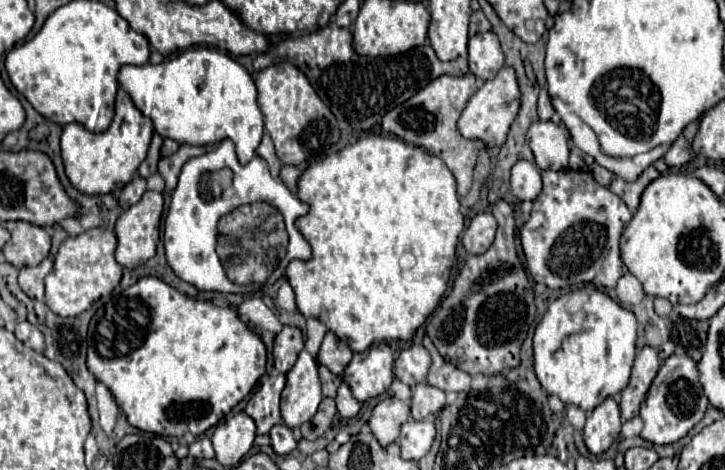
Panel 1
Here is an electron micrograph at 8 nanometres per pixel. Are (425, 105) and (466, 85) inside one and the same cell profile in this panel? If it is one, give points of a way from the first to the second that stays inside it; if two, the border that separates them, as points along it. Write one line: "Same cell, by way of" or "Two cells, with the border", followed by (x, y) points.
Same cell, by way of (444, 86)

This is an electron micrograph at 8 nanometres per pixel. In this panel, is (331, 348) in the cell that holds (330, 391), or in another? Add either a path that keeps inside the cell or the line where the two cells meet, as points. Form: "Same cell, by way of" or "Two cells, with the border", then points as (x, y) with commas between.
Two cells, with the border (319, 364), (324, 365), (324, 367), (327, 367), (334, 375), (341, 376)

